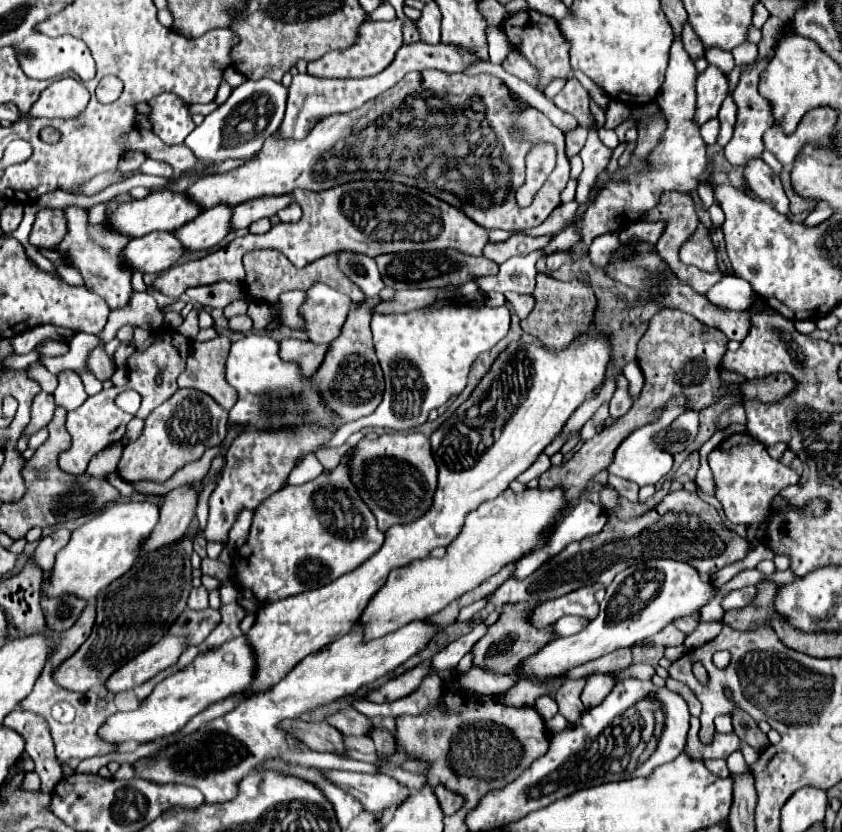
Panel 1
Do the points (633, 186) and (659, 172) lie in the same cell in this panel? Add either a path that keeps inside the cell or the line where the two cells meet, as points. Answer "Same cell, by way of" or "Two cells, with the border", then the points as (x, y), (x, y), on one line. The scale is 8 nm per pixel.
Same cell, by way of (633, 184)

